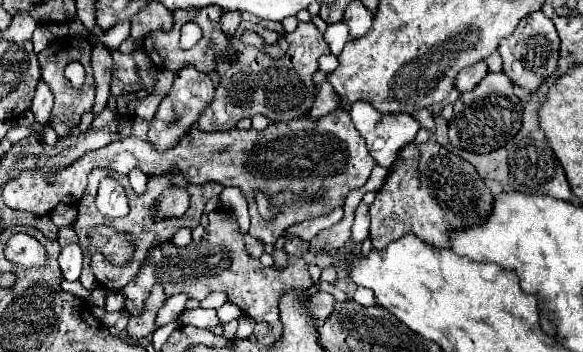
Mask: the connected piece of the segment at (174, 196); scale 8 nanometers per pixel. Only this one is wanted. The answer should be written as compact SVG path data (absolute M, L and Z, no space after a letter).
M177 187L165 191L157 203L157 211L161 217L179 217L187 211L187 207L189 207L189 195L185 195L185 191Z

